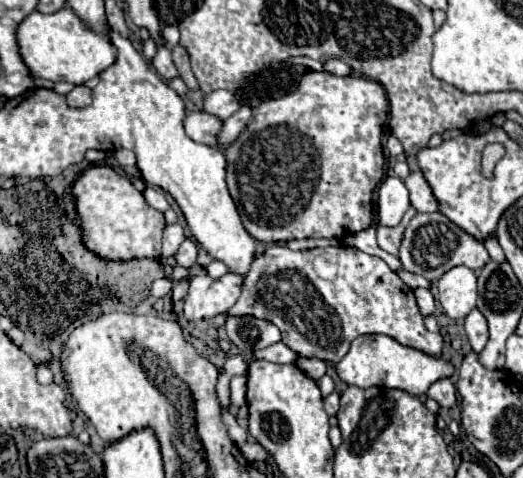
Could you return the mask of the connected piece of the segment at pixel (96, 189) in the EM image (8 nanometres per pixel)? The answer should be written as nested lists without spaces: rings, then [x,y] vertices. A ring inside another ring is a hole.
[[[91,165],[73,183],[73,197],[81,217],[81,235],[87,251],[103,261],[129,261],[129,259],[161,259],[161,233],[165,217],[149,207],[145,197],[131,185],[127,177],[117,175],[107,165]]]

